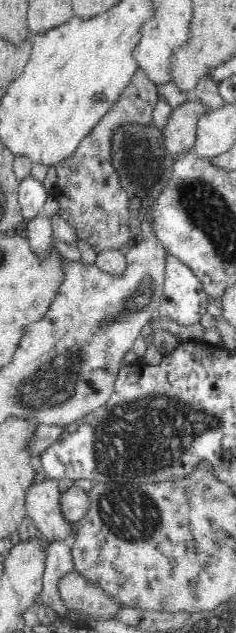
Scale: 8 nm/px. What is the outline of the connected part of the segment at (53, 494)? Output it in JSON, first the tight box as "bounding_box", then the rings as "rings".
{"bounding_box":[26,478,77,540],"rings":[[[49,478],[33,484],[26,494],[27,514],[47,540],[73,539],[76,534],[77,524],[69,521],[61,511],[60,498],[57,481]]]}

